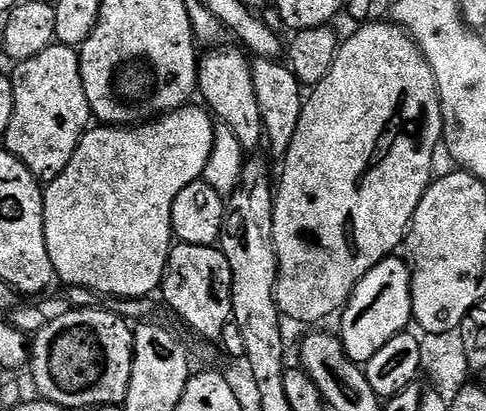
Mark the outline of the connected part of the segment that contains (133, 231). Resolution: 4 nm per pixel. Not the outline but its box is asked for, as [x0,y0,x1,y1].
[43,106,217,298]

